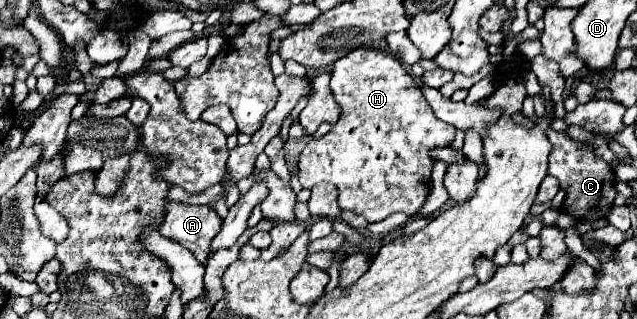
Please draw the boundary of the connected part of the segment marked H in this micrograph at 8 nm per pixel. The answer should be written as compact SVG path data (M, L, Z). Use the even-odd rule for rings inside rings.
M354 49L354 53L338 59L332 65L330 89L340 105L340 117L324 137L312 139L304 147L298 163L298 179L302 187L310 189L312 183L320 181L334 183L338 187L340 209L352 211L366 219L386 219L392 211L404 211L408 217L416 215L432 191L430 173L434 159L430 157L430 151L448 147L454 141L456 127L434 115L404 65L394 55L384 51Z

